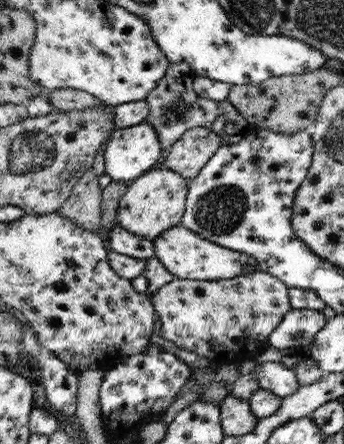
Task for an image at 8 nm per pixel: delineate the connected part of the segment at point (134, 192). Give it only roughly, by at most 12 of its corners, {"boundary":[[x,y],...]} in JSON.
{"boundary":[[168,168],[129,183],[120,227],[148,241],[181,225],[189,180]]}

